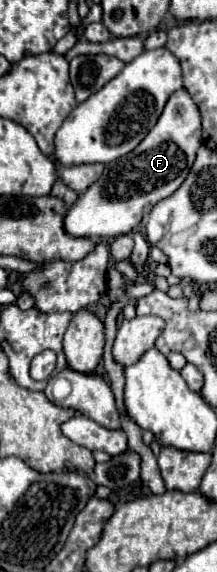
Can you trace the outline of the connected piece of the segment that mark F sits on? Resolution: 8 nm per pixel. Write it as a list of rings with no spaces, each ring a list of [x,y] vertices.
[[[180,88],[168,98],[164,112],[146,138],[130,154],[110,162],[104,168],[104,174],[78,198],[76,204],[70,206],[64,218],[66,232],[76,238],[116,238],[132,232],[144,214],[148,214],[160,200],[172,196],[180,188],[196,160],[196,150],[200,146],[200,110],[196,108],[192,96]]]

